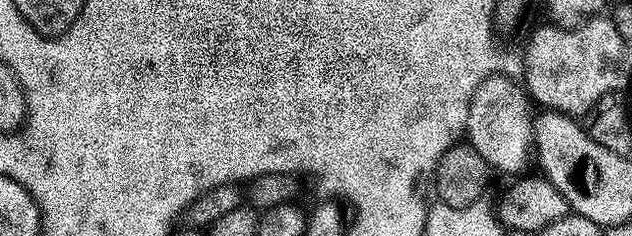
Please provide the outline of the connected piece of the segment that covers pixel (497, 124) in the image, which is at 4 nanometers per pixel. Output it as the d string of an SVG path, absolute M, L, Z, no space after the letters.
M499 74L491 76L477 87L477 92L470 103L466 131L468 144L478 151L490 168L494 170L497 168L505 173L515 173L511 175L520 174L527 161L530 162L534 148L534 118L531 109L533 110L533 107L526 90L514 78Z

